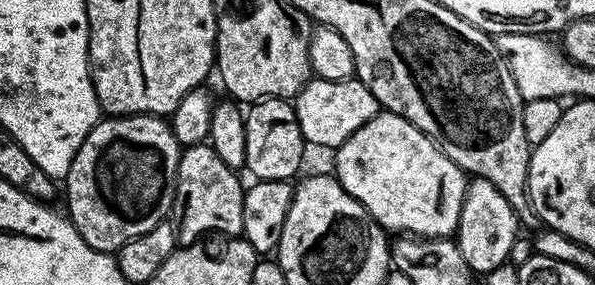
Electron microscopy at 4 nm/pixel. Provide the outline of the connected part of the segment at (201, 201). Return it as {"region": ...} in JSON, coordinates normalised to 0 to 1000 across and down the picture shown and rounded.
{"region":[[[353,505],[318,512],[306,530],[296,604],[291,765],[297,782],[297,835],[308,863],[326,863],[339,821],[370,807],[380,828],[408,814],[408,670],[403,614],[365,547]]]}

